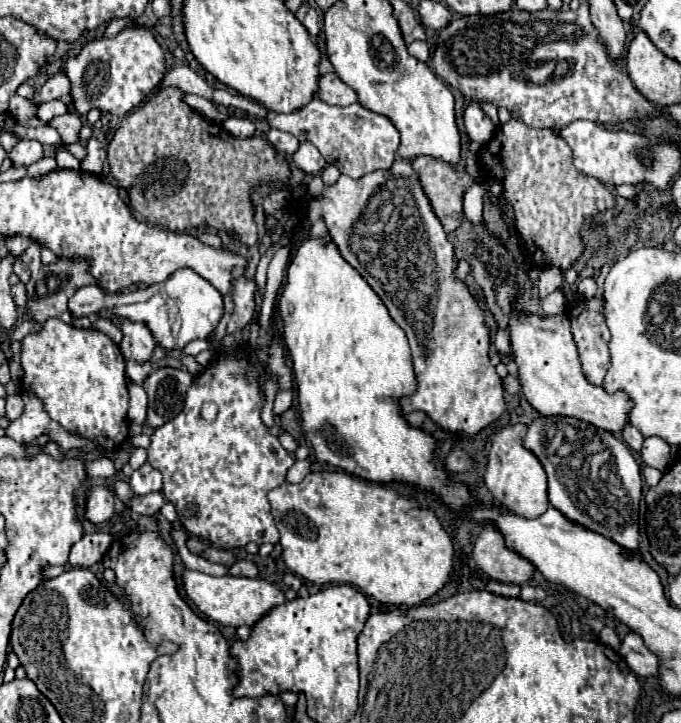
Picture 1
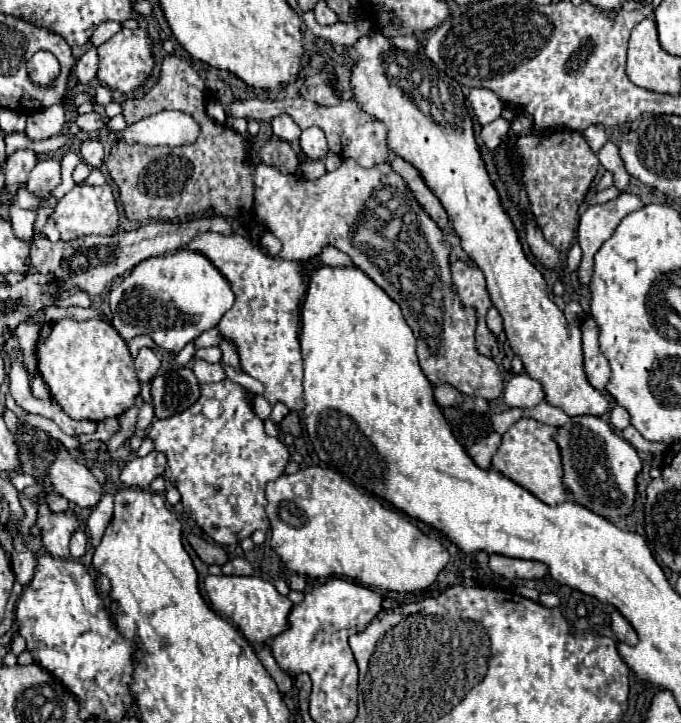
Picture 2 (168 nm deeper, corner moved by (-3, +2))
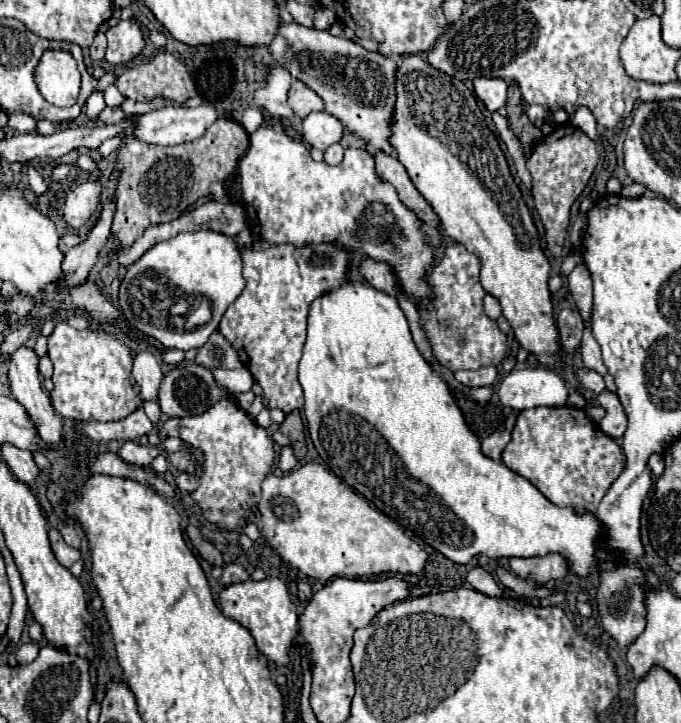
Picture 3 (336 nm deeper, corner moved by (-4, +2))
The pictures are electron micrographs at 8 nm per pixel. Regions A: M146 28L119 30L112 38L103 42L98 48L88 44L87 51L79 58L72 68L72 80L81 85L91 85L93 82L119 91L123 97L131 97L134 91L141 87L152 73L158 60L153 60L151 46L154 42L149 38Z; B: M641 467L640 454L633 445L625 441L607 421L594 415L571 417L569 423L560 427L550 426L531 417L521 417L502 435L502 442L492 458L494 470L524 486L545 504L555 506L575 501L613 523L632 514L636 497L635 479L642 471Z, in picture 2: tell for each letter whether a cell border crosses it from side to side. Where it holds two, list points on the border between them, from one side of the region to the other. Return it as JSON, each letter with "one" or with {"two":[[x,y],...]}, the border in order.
{"A":{"two":[[98,48],[98,65],[95,81]]},"B":{"two":[[559,427],[555,439],[560,449],[563,483],[572,493],[574,500]]}}

